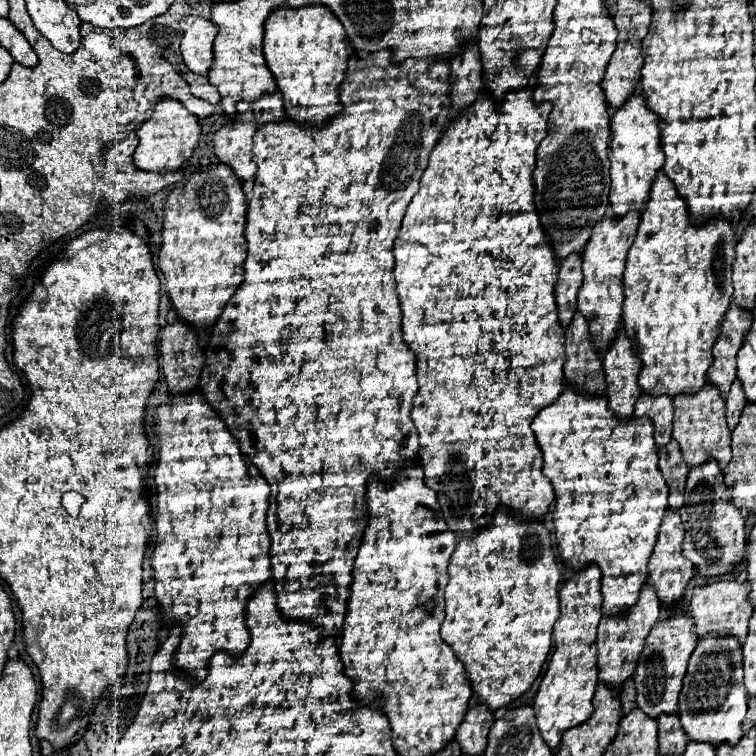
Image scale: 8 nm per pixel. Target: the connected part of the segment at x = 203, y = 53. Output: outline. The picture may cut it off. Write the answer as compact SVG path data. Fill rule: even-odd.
M186 16L180 22L184 30L184 38L180 44L180 52L184 58L184 64L196 72L196 74L208 74L212 68L214 52L212 44L216 38L216 24L212 24L206 18L200 16Z

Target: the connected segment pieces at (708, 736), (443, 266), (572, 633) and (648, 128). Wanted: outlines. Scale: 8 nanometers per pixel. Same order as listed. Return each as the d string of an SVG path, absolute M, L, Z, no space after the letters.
M706 636L698 642L688 672L684 678L684 686L680 692L680 724L686 730L690 742L706 742L712 746L720 744L738 744L742 734L742 720L746 716L744 696L744 676L742 676L742 648L738 640L732 638L716 638Z
M468 42L468 44L464 44L462 52L460 52L456 58L452 58L452 62L450 62L450 92L448 92L448 94L450 94L450 98L452 98L452 112L454 112L454 116L450 116L450 120L454 120L454 118L456 118L456 120L452 122L452 128L446 128L446 130L444 130L440 142L438 142L436 148L432 150L432 154L430 154L430 164L428 164L428 168L424 170L424 174L422 174L422 178L420 178L420 190L418 190L418 194L412 198L412 202L410 202L410 206L408 206L408 210L406 210L406 216L404 216L404 220L402 220L402 228L400 228L400 232L398 232L398 238L394 240L394 258L396 258L396 264L394 264L394 280L396 280L396 294L398 294L398 300L400 300L400 308L402 308L402 334L404 334L404 342L408 344L408 348L416 354L418 394L414 396L412 422L414 422L414 426L416 426L416 430L418 430L418 436L420 436L420 452L418 452L418 458L420 458L420 464L422 464L422 468L424 468L426 486L434 488L434 492L438 494L438 506L440 506L440 510L442 510L442 516L444 516L448 528L450 528L452 532L456 532L458 536L466 536L466 534L476 532L476 528L480 530L480 528L488 526L488 522L492 522L492 516L494 516L496 510L500 510L500 508L506 508L506 510L512 512L514 516L524 516L524 518L532 518L532 520L542 520L542 518L544 518L544 514L548 512L548 506L554 502L554 490L552 490L550 480L542 474L542 452L540 452L540 448L538 448L538 444L536 444L536 438L534 438L534 432L532 432L530 424L532 424L532 420L536 418L536 414L538 414L542 408L550 406L550 404L560 396L560 392L564 390L564 374L562 374L562 366L564 366L564 330L562 330L562 326L560 326L560 322L558 322L558 308L556 308L556 300L554 300L554 284L556 284L556 280L558 280L558 268L560 268L560 264L556 264L556 260L552 260L552 248L548 248L548 244L546 244L546 240L544 240L544 230L540 228L540 222L536 220L536 210L534 210L534 188L532 188L532 168L536 166L536 164L534 164L534 162L536 162L536 148L538 148L538 144L540 144L540 142L544 140L544 136L546 136L546 120L548 120L548 114L550 114L550 108L552 108L552 106L550 106L548 102L536 104L536 102L532 100L534 88L524 88L524 90L518 90L518 92L508 92L506 98L504 98L504 102L500 102L500 104L496 104L496 102L490 98L488 92L482 92L482 96L480 96L480 92L482 92L482 64L480 64L480 52L478 52L478 48L476 48L474 42Z
M594 564L586 570L576 572L560 588L560 618L554 624L554 654L550 658L548 670L540 682L538 694L534 698L534 712L538 720L538 730L552 750L558 752L562 736L566 730L586 722L594 708L592 696L598 686L598 666L596 666L596 628L602 618L602 592L600 592L600 568Z
M630 96L628 102L616 110L612 118L612 136L608 146L610 156L610 206L612 216L622 218L630 210L644 212L646 200L650 200L650 188L664 166L664 152L660 148L660 128L658 128L658 116L648 110L644 96Z

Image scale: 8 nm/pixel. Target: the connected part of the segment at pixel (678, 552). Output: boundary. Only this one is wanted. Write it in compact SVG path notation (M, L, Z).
M668 508L666 516L664 516L664 522L662 522L662 528L660 528L660 536L658 536L654 554L652 554L650 564L648 564L648 570L650 570L648 584L652 584L656 588L658 600L662 602L664 608L672 608L684 596L684 590L686 590L690 578L694 576L692 562L688 562L682 556L682 538L684 538L684 528L680 524L680 514Z

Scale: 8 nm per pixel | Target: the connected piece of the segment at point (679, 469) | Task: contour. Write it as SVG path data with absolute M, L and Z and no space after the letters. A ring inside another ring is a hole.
M670 440L668 446L660 450L660 472L670 488L670 508L678 510L684 502L684 488L686 488L686 476L690 468L682 460L680 446L676 440Z

